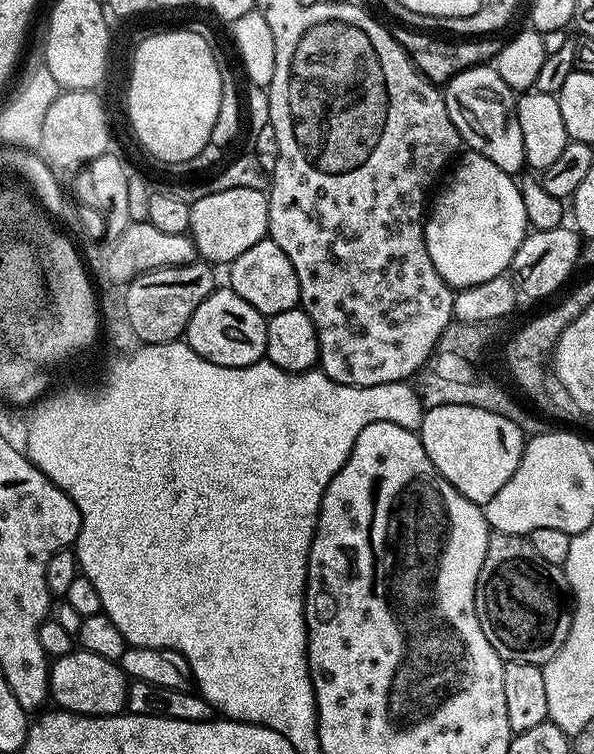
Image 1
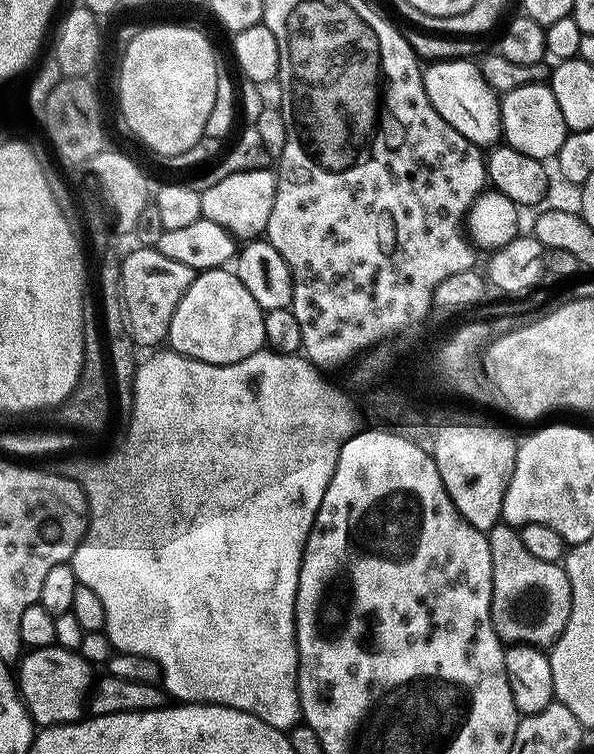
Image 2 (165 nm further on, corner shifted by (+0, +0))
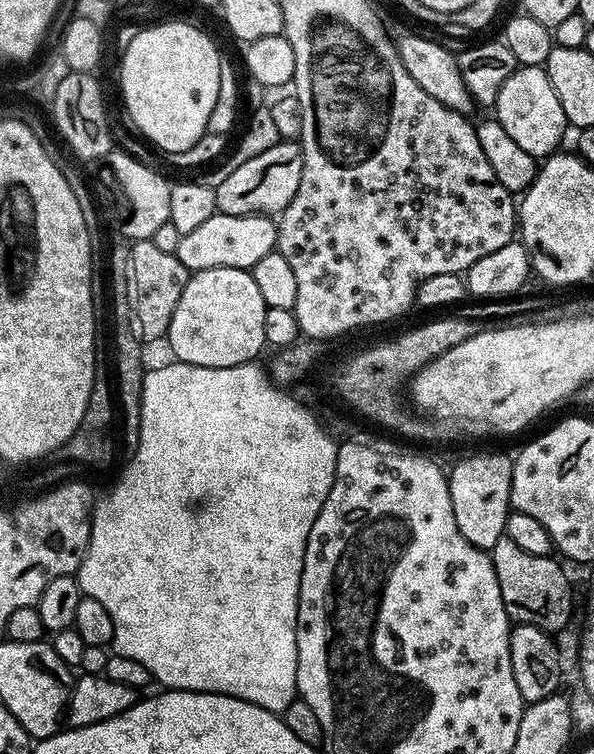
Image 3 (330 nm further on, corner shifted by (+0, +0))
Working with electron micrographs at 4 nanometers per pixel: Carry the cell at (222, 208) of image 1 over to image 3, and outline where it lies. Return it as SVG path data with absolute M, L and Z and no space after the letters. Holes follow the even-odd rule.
M281 139L279 144L270 146L258 158L242 162L222 186L216 190L216 207L231 216L272 216L283 212L292 201L302 178L304 151L295 139Z

